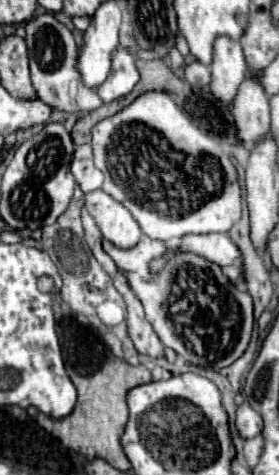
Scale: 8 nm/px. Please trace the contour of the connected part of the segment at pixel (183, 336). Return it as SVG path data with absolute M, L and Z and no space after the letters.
M142 236L142 240L130 250L114 248L108 240L102 244L104 252L110 254L126 274L130 288L144 306L146 320L152 324L166 348L172 348L190 364L212 370L230 366L246 352L254 328L254 304L248 292L234 288L234 284L226 280L218 264L194 254L178 254L170 260L164 272L152 274L148 264L152 258L162 256L166 250L164 242Z

